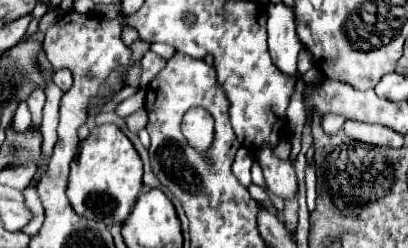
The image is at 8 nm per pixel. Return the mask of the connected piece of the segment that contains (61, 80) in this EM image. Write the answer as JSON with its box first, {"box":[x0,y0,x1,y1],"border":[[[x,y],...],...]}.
{"box":[54,69,72,91],"border":[[[60,69],[54,73],[54,83],[62,89],[62,91],[68,91],[72,87],[72,71],[68,69]]]}

